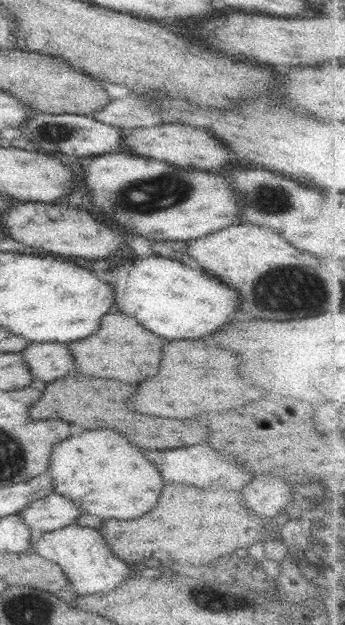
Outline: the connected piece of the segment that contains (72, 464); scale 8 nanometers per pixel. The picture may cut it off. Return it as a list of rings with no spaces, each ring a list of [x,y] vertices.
[[[88,430],[80,436],[70,436],[52,446],[48,458],[47,475],[50,477],[53,492],[69,498],[81,512],[98,516],[101,519],[134,520],[148,512],[157,501],[162,478],[154,464],[146,460],[136,446],[130,446],[126,438],[112,430]]]

